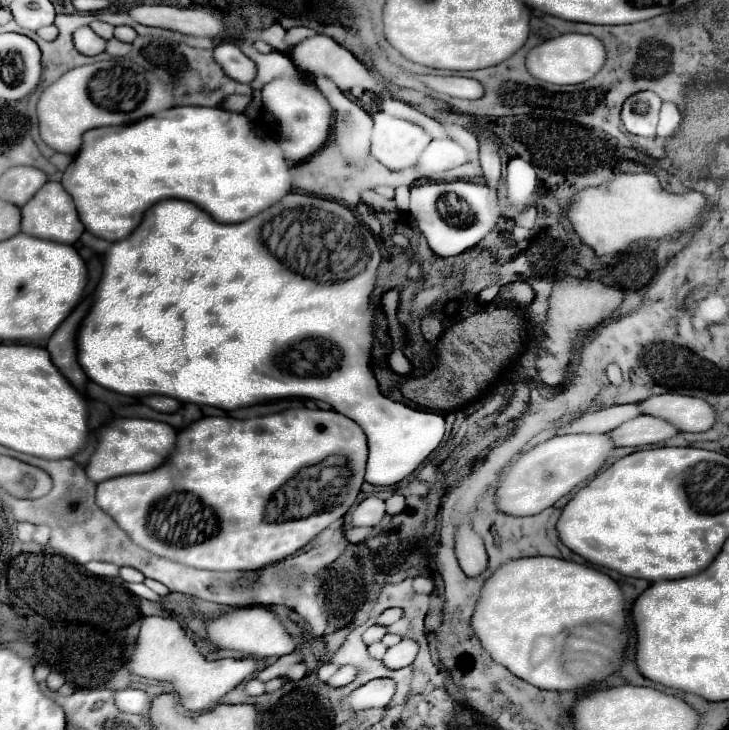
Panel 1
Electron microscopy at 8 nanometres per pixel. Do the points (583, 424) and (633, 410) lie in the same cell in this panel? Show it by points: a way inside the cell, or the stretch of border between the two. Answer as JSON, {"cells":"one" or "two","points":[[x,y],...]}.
{"cells":"one","points":[[608,417]]}

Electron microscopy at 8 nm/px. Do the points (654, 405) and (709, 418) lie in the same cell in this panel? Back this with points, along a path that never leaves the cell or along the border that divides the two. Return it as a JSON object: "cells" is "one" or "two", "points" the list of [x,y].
{"cells":"one","points":[[682,405]]}

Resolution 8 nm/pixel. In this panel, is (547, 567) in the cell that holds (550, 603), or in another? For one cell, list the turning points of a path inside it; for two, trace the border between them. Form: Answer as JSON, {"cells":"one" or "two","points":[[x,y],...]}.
{"cells":"one","points":[[542,586]]}

